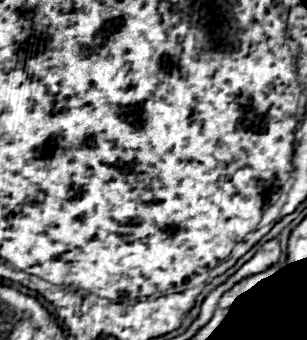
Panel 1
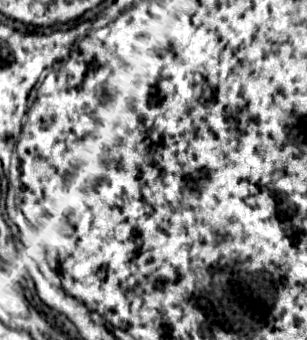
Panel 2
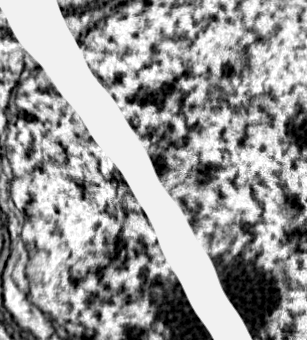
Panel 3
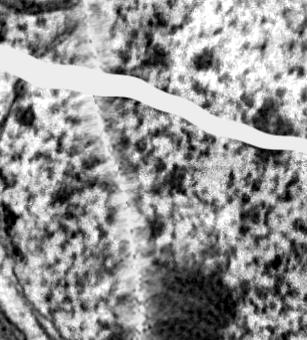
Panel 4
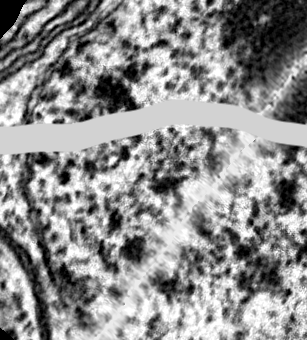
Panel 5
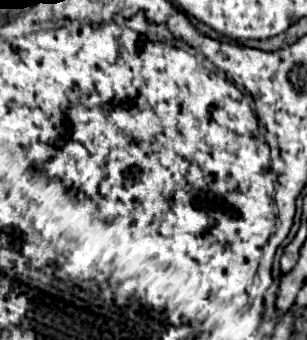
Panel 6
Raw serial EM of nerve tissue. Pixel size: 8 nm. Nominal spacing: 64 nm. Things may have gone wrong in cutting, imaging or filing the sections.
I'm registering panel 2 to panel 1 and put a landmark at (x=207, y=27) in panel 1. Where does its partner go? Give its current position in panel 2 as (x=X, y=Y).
(x=234, y=290)

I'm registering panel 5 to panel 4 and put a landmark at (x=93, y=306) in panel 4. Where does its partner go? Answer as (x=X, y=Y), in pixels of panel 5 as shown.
(x=206, y=17)

